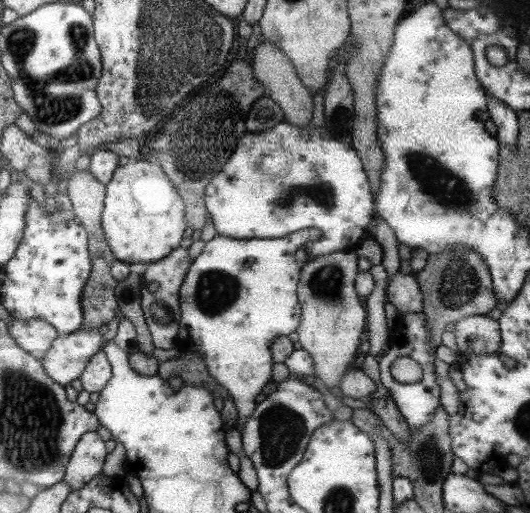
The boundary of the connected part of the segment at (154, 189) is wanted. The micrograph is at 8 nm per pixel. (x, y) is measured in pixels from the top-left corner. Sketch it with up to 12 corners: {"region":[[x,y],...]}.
{"region":[[155,161],[119,166],[104,228],[125,263],[162,260],[185,202]]}

